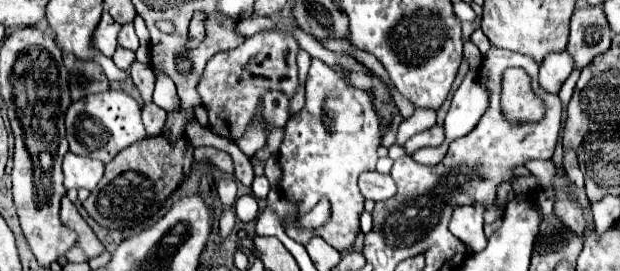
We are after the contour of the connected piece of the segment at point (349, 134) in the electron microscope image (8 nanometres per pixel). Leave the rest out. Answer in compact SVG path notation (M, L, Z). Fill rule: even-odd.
M319 59L311 61L307 83L305 83L305 93L307 93L305 95L305 107L299 113L295 113L289 119L289 123L285 125L285 137L283 137L283 143L279 149L279 163L283 169L283 183L281 183L283 197L299 203L299 215L305 215L307 211L311 211L325 197L331 203L331 221L325 227L321 227L317 231L309 231L309 233L299 229L297 221L293 221L293 223L285 225L285 231L291 239L295 239L297 243L303 243L303 245L311 239L311 235L321 235L329 245L333 245L337 251L343 253L343 251L353 247L353 243L361 231L359 217L365 209L365 197L361 195L361 191L357 187L357 179L363 171L375 169L377 147L381 141L379 121L377 121L377 115L375 115L375 109L373 109L373 103L371 103L371 97L367 95L367 91L361 91L361 89L347 85L347 81L339 73L335 73L329 65L325 65ZM329 99L339 99L339 129L333 129L327 121L325 107L327 107Z

